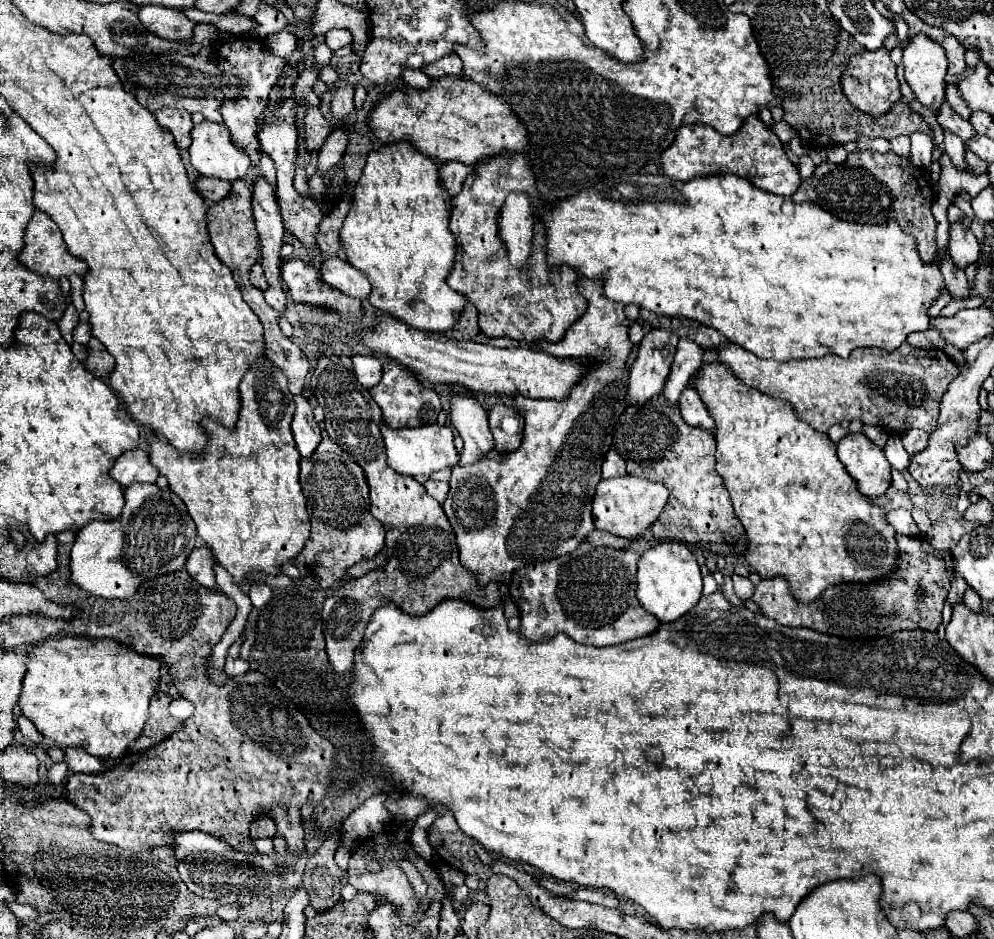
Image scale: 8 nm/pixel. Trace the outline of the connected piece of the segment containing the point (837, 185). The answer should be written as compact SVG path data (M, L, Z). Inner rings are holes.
M874 150L850 152L844 164L822 162L808 180L802 180L798 192L792 196L794 202L818 204L836 218L854 224L882 224L886 220L896 220L900 228L916 240L916 250L924 264L930 264L936 252L936 220L930 210L934 198L936 192L928 174L916 168L910 158L902 158L892 150L886 154Z

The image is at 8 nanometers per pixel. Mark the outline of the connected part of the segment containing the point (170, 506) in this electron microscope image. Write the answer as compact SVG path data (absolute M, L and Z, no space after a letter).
M134 482L124 490L124 498L126 506L120 518L112 522L92 522L84 526L76 536L76 544L72 546L70 578L88 594L118 600L132 598L132 594L138 592L138 584L168 572L182 570L188 554L196 548L196 526L188 516L184 502L180 502L176 494L172 494L170 490L160 490L156 484Z

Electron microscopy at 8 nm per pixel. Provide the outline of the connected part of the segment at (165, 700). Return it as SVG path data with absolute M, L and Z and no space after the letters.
M158 692L152 696L152 700L150 700L152 716L150 716L140 740L136 740L136 744L132 744L130 750L146 750L184 726L182 720L172 718L172 714L168 712L170 702L172 702L172 698L168 692Z

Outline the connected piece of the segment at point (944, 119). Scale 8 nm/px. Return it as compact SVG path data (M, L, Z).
M948 102L940 108L938 124L940 124L944 130L948 130L948 132L958 134L964 142L966 142L968 138L972 138L972 136L974 136L974 128L972 128L972 124L970 124L968 120L960 118L960 116L952 110L952 106L950 106Z

